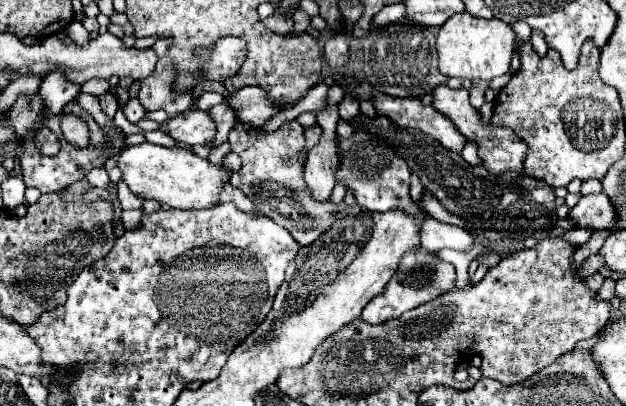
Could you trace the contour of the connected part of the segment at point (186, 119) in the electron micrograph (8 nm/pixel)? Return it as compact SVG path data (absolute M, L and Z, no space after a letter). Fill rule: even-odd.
M188 110L188 112L182 112L180 116L168 120L166 132L174 140L184 142L188 146L194 146L194 144L206 146L206 144L212 144L214 136L216 136L216 124L208 112Z

